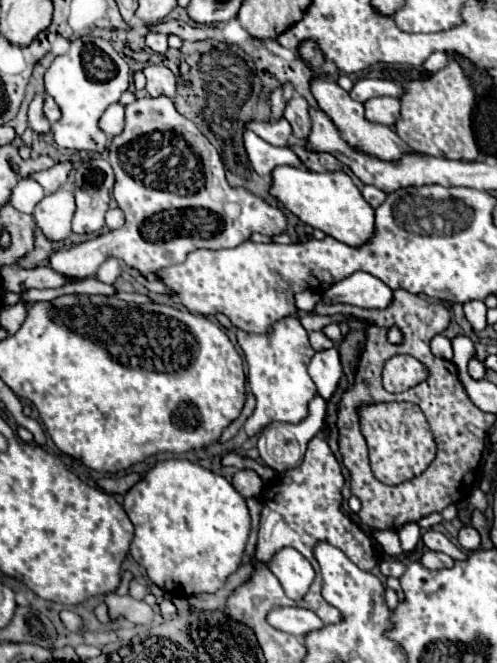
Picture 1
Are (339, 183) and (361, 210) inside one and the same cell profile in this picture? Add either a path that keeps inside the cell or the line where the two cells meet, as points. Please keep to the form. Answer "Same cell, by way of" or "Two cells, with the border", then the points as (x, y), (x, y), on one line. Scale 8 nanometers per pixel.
Same cell, by way of (353, 206)

